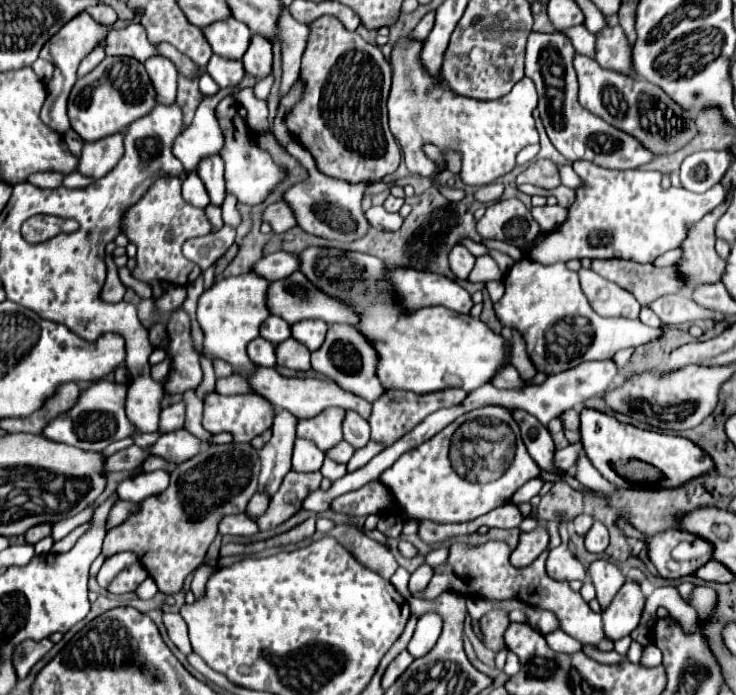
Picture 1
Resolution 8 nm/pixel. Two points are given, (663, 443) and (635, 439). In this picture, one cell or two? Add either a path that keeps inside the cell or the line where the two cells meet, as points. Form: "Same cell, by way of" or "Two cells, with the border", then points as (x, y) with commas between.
Same cell, by way of (649, 439)

